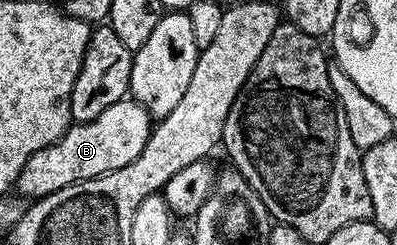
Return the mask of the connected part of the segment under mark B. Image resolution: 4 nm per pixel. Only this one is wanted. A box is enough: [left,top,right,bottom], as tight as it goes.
[16,99,150,199]

